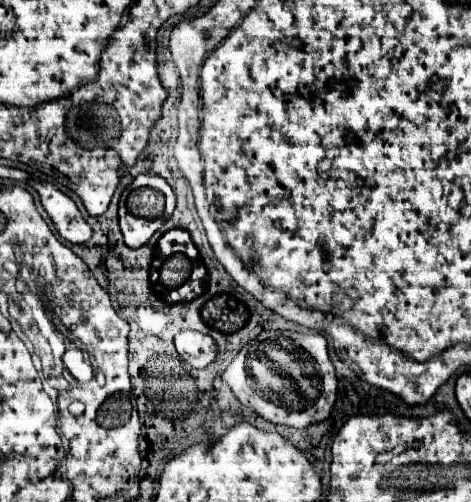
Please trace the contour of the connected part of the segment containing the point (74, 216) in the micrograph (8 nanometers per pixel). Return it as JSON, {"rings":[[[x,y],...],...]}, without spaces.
{"rings":[[[30,181],[30,185],[38,191],[40,203],[46,209],[52,223],[56,225],[56,231],[62,239],[70,243],[82,243],[92,237],[90,225],[84,221],[82,213],[70,197],[62,195],[62,191],[58,191],[52,183]]]}

